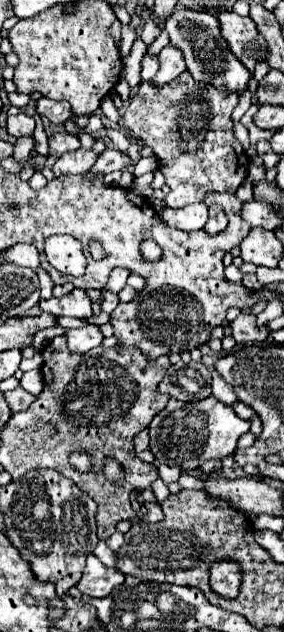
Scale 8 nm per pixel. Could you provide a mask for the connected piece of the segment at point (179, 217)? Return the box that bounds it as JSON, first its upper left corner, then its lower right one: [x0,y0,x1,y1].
[160,204,208,230]

